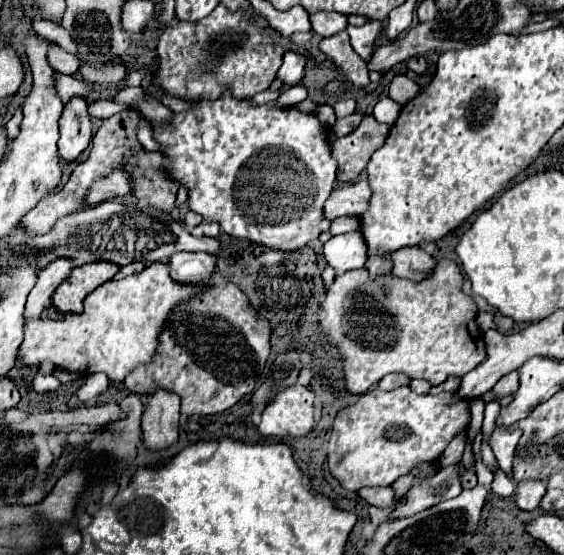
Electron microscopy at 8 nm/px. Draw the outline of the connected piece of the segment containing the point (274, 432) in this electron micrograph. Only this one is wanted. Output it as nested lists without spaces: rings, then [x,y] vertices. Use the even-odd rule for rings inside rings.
[[[289,387],[263,411],[259,433],[263,437],[305,437],[315,429],[315,399],[307,387]]]

